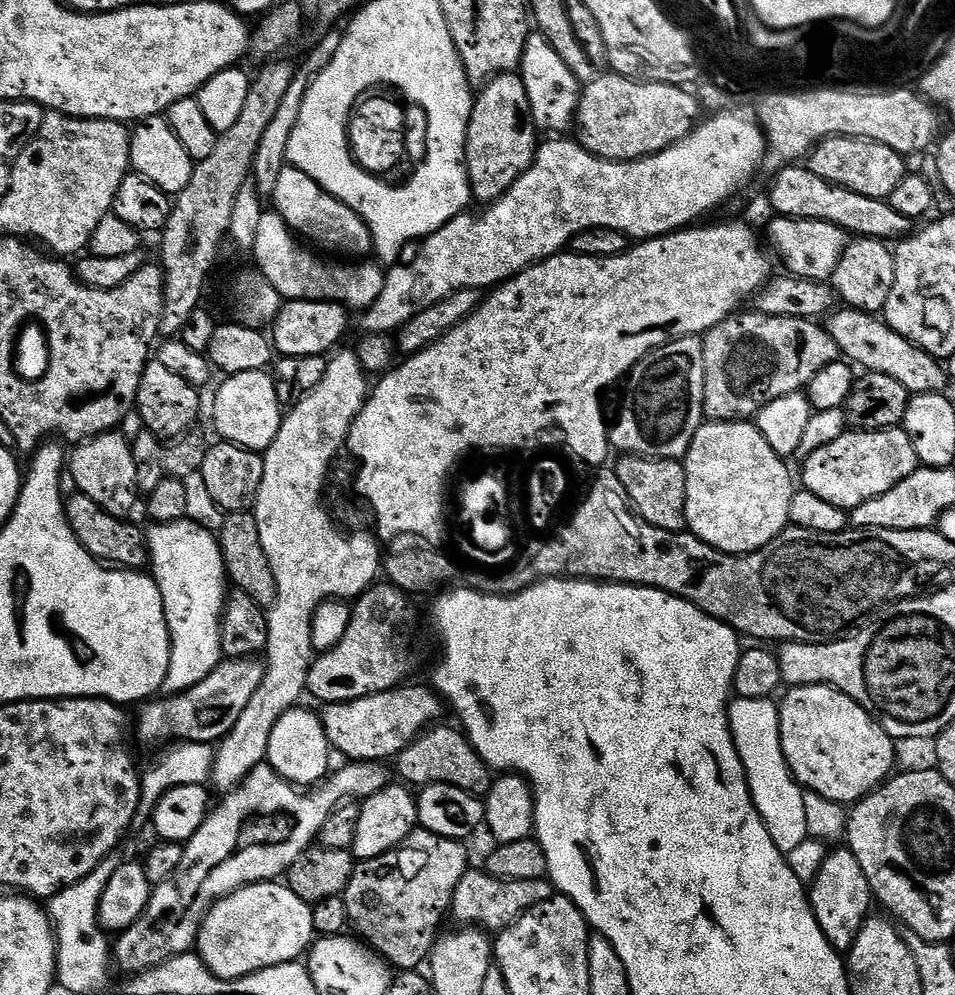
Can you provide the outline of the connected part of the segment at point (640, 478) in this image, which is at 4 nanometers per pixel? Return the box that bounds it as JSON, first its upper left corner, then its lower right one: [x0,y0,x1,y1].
[614,454,688,532]

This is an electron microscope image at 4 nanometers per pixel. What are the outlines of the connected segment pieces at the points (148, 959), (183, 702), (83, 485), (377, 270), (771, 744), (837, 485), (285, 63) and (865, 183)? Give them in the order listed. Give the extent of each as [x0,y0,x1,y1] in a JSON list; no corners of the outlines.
[[115,760,390,974],[139,659,264,745],[67,430,142,517],[250,210,385,310],[728,698,830,886],[802,427,920,510],[158,58,297,337],[806,136,906,200]]

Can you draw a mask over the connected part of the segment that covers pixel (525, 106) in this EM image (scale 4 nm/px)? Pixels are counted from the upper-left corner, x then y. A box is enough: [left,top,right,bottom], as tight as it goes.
[464,72,538,206]

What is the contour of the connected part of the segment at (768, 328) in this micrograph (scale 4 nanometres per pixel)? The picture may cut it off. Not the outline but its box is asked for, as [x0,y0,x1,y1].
[704,310,841,421]

